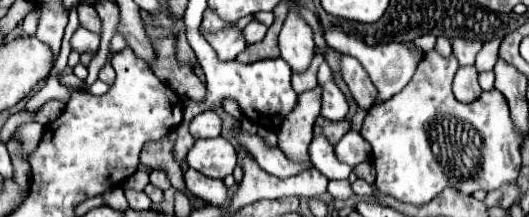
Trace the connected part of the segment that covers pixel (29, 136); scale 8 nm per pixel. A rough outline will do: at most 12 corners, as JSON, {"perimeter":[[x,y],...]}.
{"perimeter":[[23,125],[19,141],[23,157],[37,149],[43,125]]}

